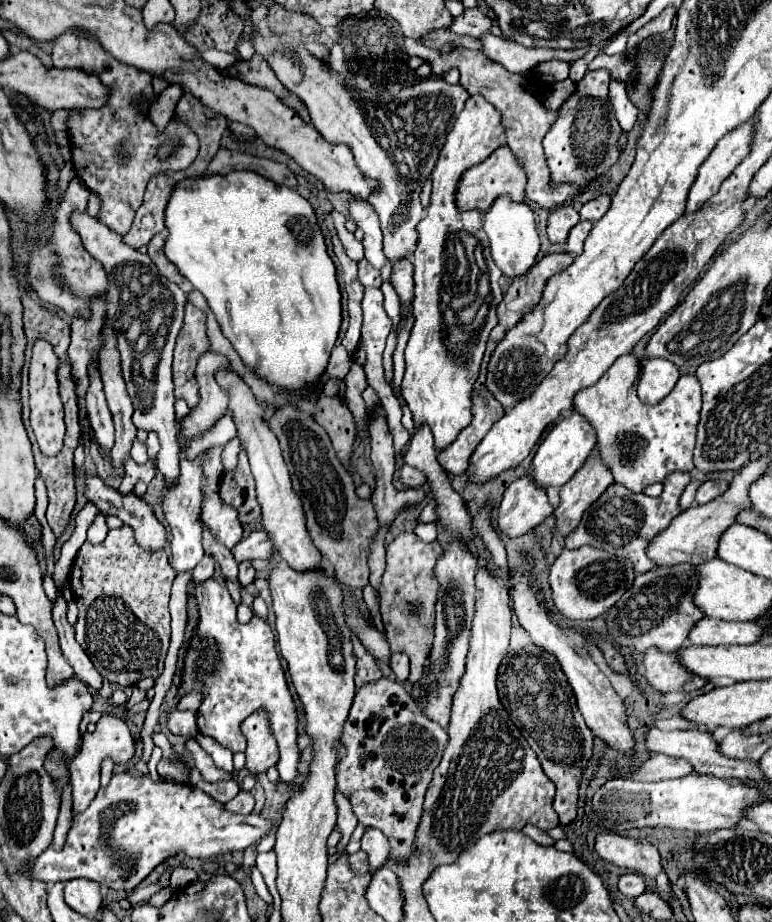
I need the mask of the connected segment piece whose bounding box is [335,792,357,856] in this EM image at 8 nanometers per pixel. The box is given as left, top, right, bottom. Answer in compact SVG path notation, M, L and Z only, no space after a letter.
M341 792L335 794L335 804L337 804L337 826L341 830L341 840L337 844L337 856L341 856L341 854L345 854L345 846L349 842L349 836L357 826L357 816L353 814L349 800L345 800L345 796Z

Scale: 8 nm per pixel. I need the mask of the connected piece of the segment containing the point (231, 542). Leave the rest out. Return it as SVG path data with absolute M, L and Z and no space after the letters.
M221 446L209 450L209 458L205 460L205 508L203 522L209 528L211 536L223 544L225 548L233 548L243 538L243 526L233 508L227 508L219 498L219 482L221 482Z

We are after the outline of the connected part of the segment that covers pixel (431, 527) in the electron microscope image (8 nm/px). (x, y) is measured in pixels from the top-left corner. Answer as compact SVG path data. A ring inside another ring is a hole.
M419 523L414 533L425 542L433 542L437 539L436 523Z

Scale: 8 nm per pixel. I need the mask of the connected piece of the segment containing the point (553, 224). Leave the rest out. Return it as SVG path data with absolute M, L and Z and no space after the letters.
M565 206L555 210L549 216L549 224L547 224L547 236L553 244L565 244L569 230L579 222L579 212L573 206Z

